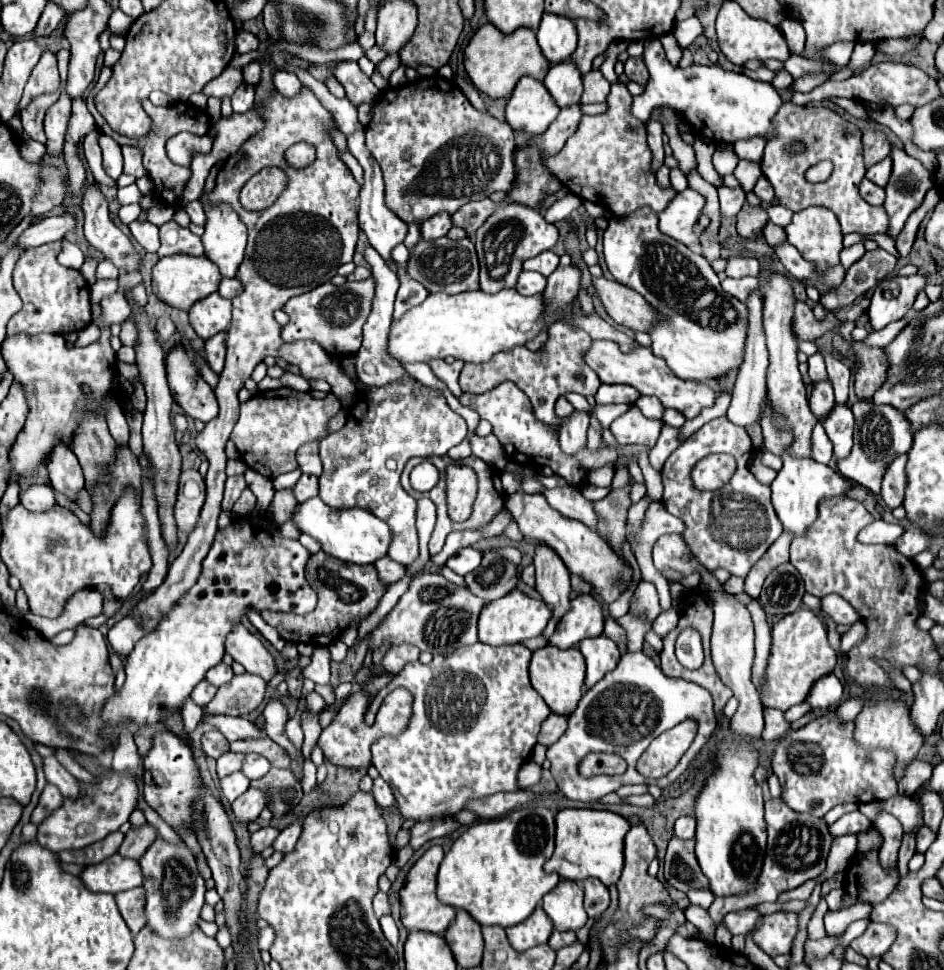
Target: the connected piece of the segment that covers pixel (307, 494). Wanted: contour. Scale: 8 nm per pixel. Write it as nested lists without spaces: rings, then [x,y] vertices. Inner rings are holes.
[[[303,474],[303,476],[299,478],[299,482],[297,482],[297,486],[293,488],[293,492],[295,492],[295,498],[297,498],[299,503],[318,496],[318,478],[311,476],[311,474]]]

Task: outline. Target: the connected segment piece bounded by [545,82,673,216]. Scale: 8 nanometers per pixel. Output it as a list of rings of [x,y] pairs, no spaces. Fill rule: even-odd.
[[[613,84],[607,96],[607,112],[583,115],[577,132],[567,140],[563,150],[545,160],[545,166],[563,186],[583,200],[607,206],[613,216],[627,216],[641,206],[663,210],[673,196],[673,190],[659,188],[655,176],[649,174],[651,150],[647,144],[646,122],[631,116],[631,100],[633,96],[625,84]]]

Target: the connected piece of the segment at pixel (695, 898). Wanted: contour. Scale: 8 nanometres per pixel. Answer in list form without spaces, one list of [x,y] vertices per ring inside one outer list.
[[[689,890],[687,896],[689,896],[691,904],[697,904],[697,906],[701,906],[701,908],[705,908],[705,910],[709,910],[711,902],[715,900],[715,896],[713,896],[709,890]]]

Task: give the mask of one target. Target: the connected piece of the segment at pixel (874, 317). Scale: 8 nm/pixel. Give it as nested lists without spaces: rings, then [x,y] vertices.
[[[889,274],[875,286],[869,306],[869,322],[873,330],[883,330],[889,322],[901,320],[913,306],[919,290],[925,288],[925,278],[921,274],[895,276]]]

